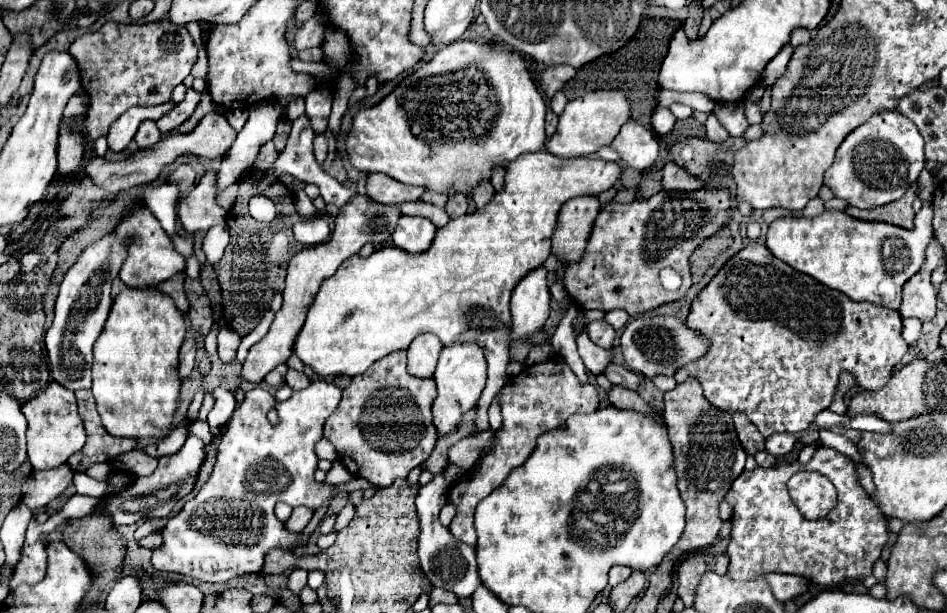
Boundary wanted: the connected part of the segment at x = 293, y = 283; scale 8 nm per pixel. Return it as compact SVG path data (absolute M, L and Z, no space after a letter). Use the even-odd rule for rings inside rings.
M355 194L353 200L349 204L345 204L341 208L339 216L335 218L335 228L333 228L331 236L321 244L303 248L299 254L295 254L289 260L287 280L285 280L285 290L283 290L283 306L277 312L275 320L269 328L269 334L249 350L247 360L243 362L243 368L239 374L243 382L259 384L259 382L263 382L265 374L271 372L277 364L287 362L287 358L291 356L291 348L297 338L297 332L305 322L309 304L313 304L313 298L315 298L321 282L327 276L333 276L335 270L339 268L339 264L343 264L347 258L355 256L363 244L371 242L375 246L381 246L383 242L391 240L391 234L395 230L399 216L401 214L399 214L397 206L377 204L377 202L369 200L369 196L365 196L365 194Z

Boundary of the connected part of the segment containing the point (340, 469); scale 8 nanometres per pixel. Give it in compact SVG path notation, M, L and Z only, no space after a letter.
M337 459L333 462L331 469L327 472L325 482L329 480L351 480L353 475Z

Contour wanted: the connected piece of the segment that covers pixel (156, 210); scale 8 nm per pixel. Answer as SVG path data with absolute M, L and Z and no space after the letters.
M161 182L147 184L141 190L143 204L153 212L159 220L161 228L173 238L177 234L177 204L179 204L179 184L177 182Z

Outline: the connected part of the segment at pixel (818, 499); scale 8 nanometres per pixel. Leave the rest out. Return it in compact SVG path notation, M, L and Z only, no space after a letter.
M800 471L789 480L789 494L801 514L809 520L819 520L829 514L837 504L837 490L822 474Z

